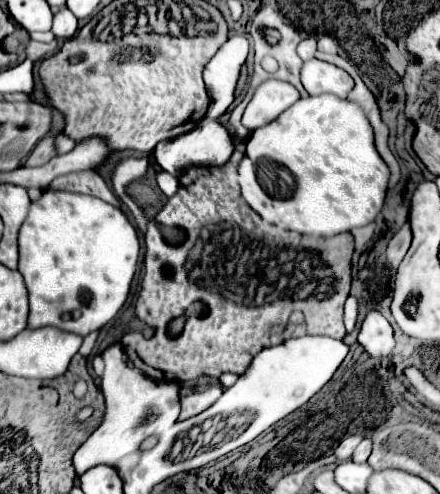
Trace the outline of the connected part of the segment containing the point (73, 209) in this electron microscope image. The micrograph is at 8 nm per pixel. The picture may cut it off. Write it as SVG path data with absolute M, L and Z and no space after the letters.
M44 191L20 227L18 253L18 271L28 285L28 329L52 325L84 337L114 319L124 305L140 243L118 207L90 195Z

